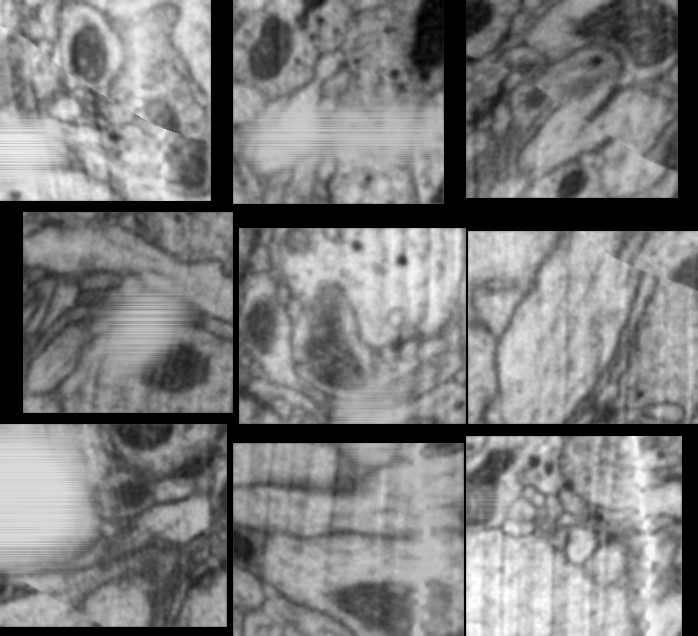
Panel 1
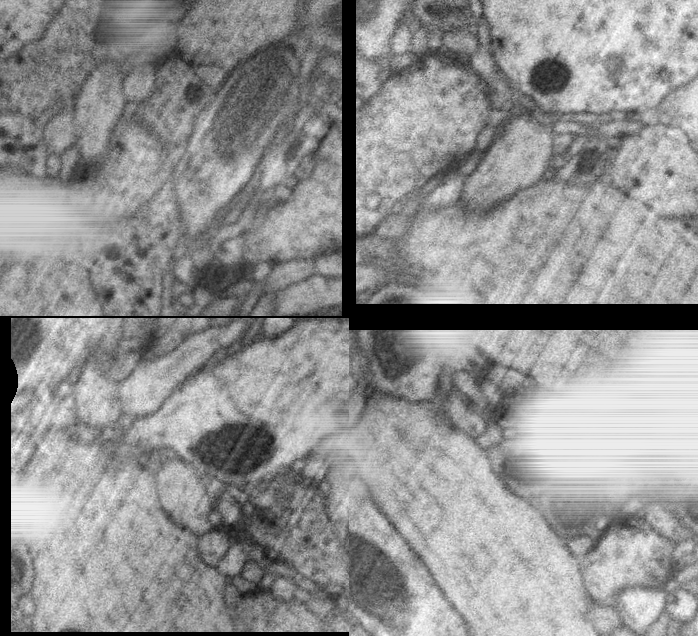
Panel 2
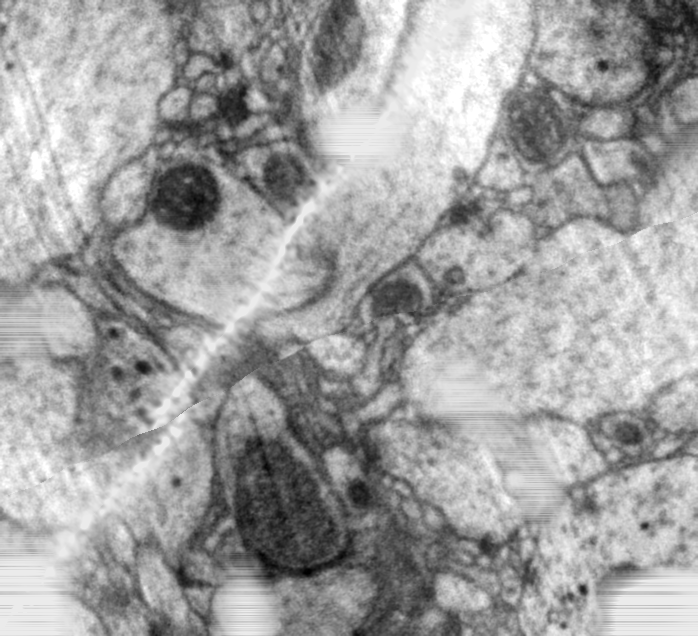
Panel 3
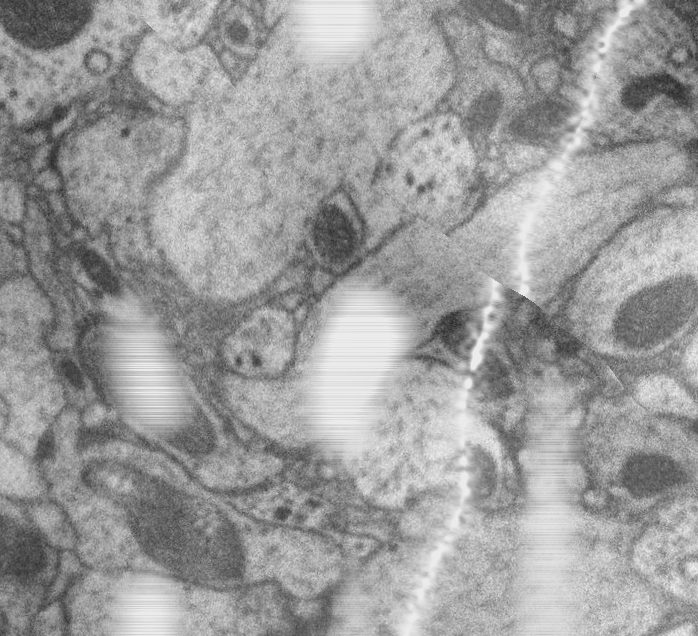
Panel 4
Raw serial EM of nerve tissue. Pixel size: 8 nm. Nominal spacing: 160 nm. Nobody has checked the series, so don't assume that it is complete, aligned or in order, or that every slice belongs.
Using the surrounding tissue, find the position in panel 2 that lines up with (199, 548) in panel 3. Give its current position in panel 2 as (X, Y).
(158, 89)

